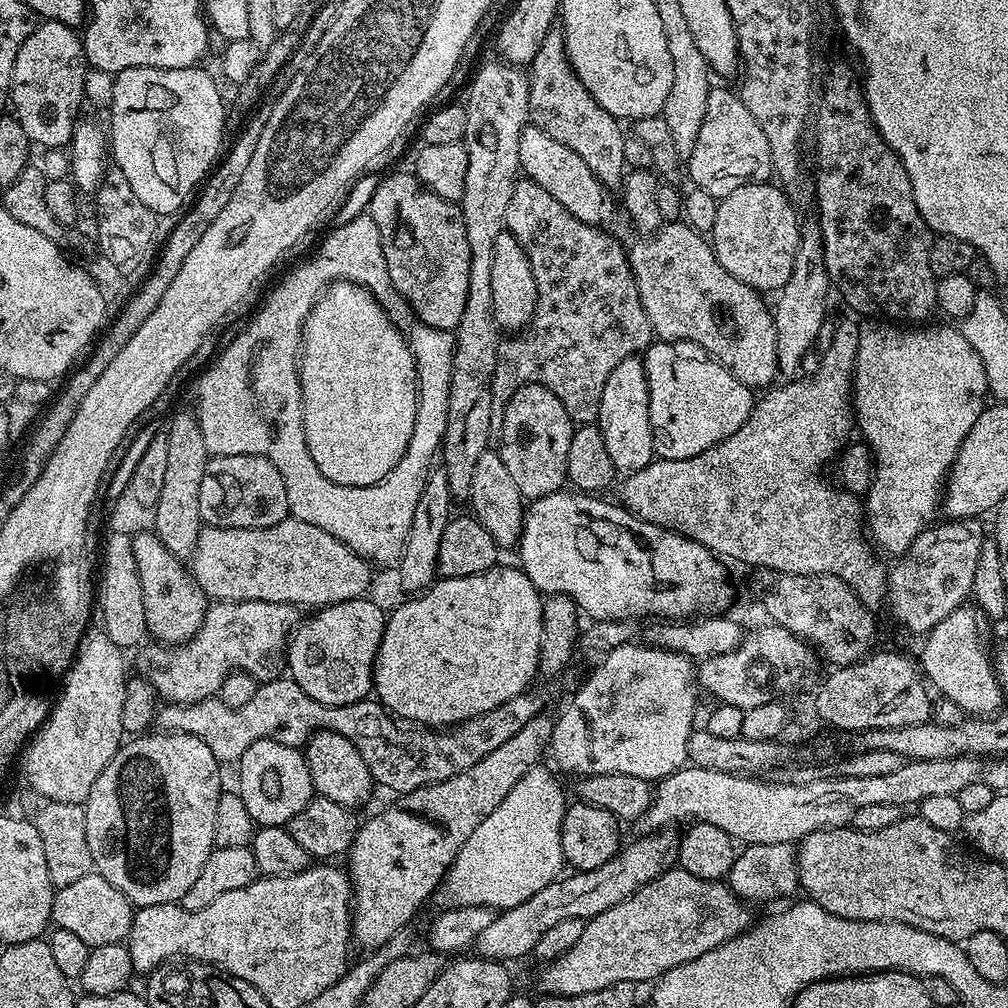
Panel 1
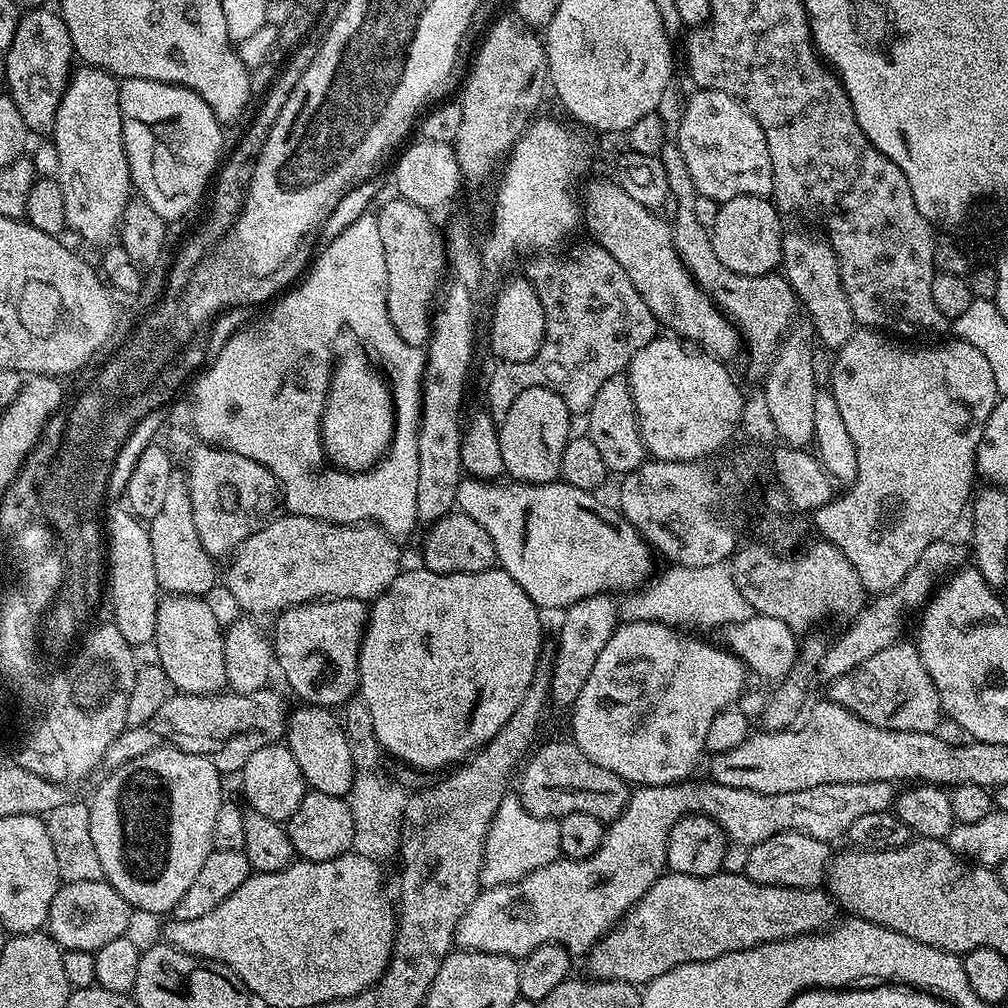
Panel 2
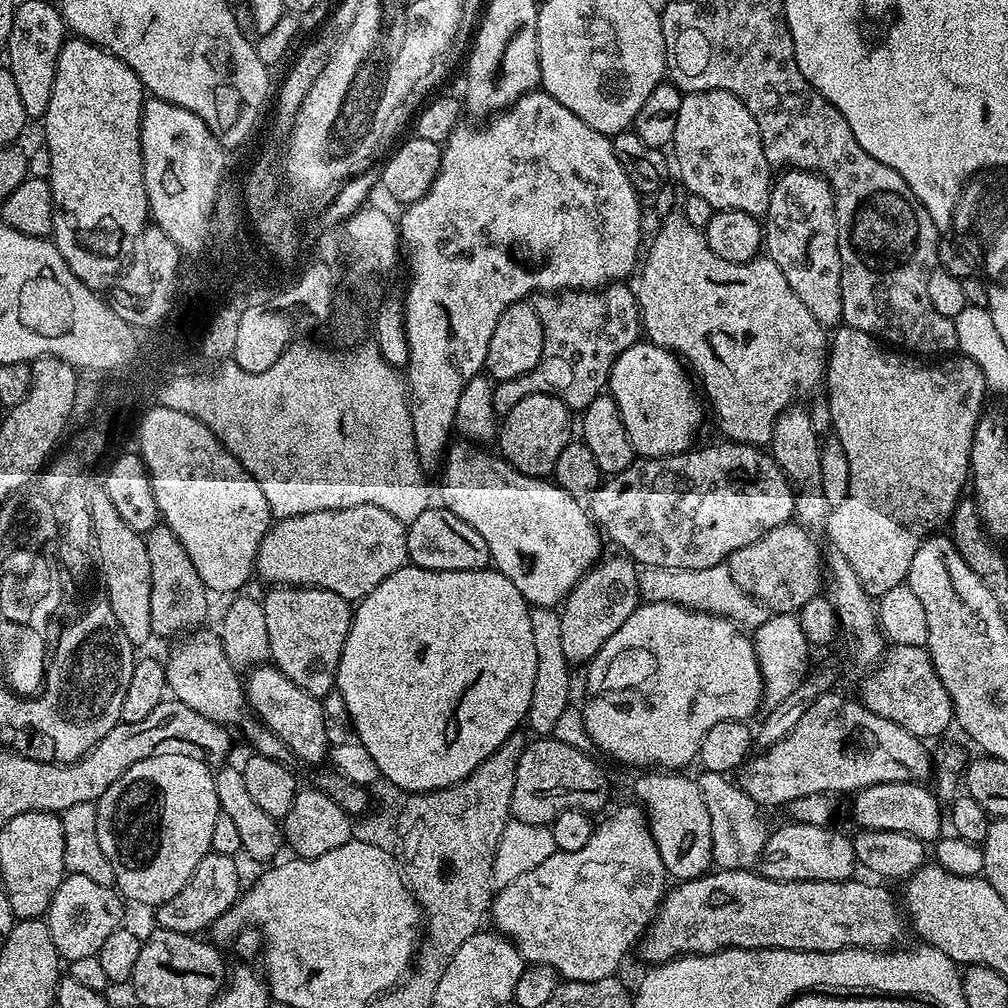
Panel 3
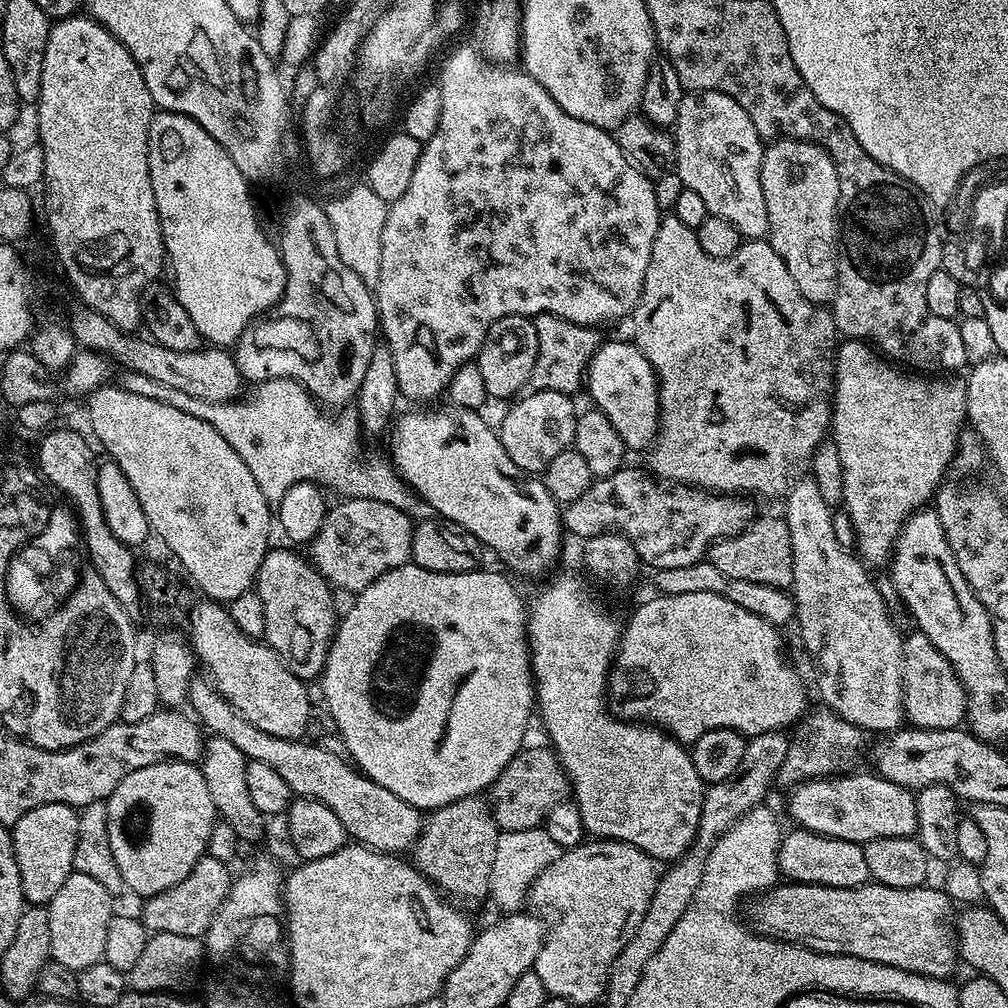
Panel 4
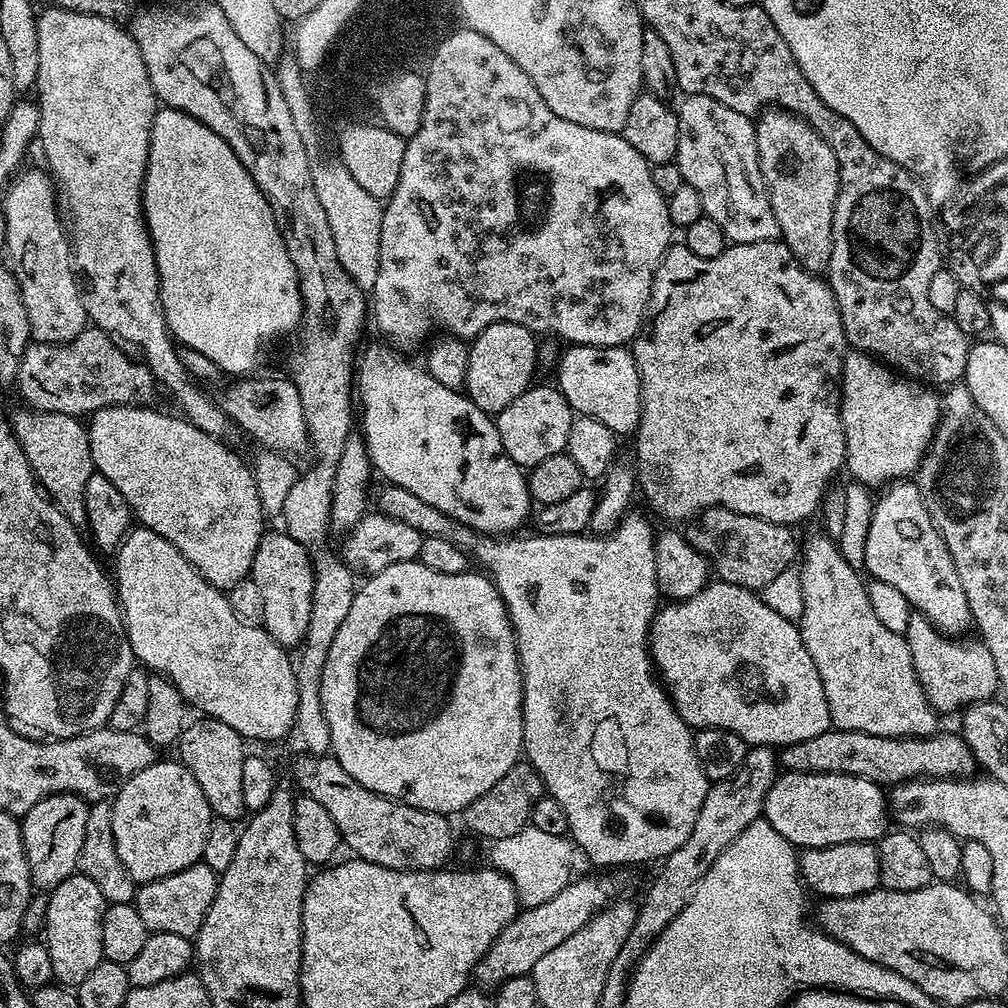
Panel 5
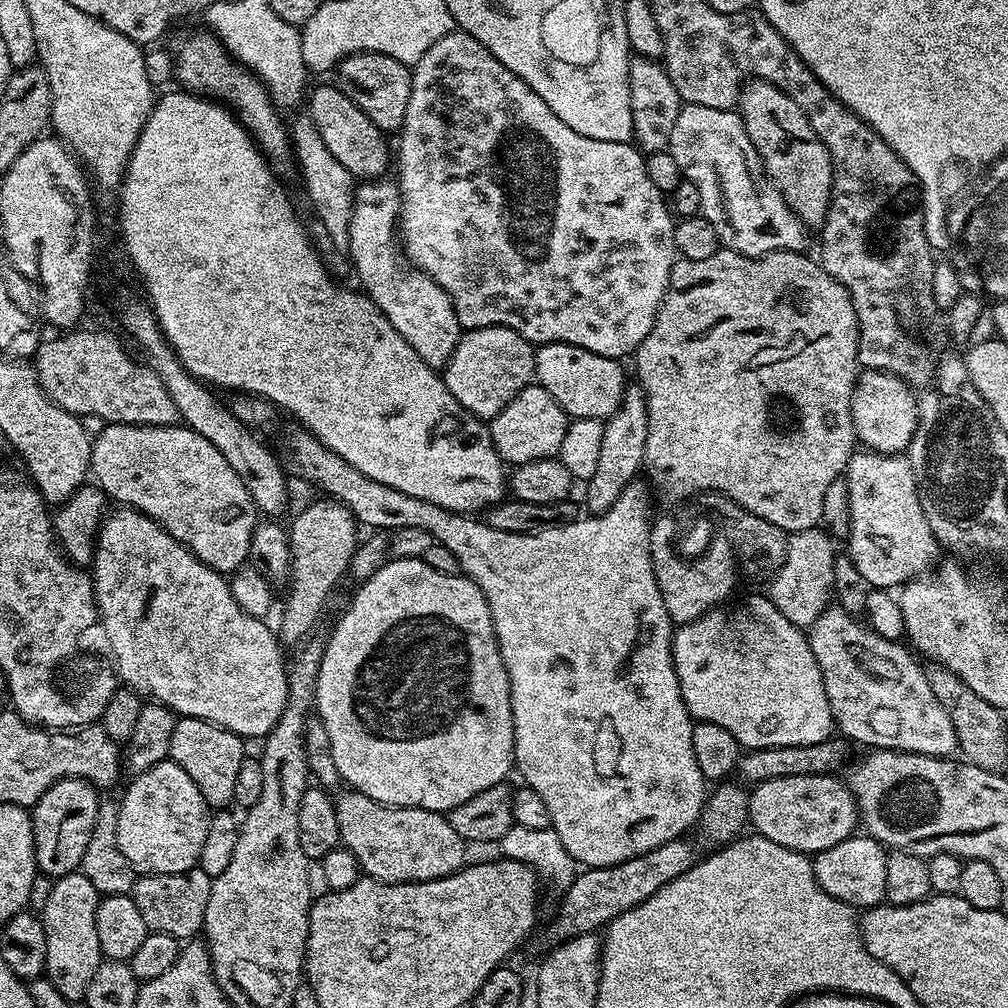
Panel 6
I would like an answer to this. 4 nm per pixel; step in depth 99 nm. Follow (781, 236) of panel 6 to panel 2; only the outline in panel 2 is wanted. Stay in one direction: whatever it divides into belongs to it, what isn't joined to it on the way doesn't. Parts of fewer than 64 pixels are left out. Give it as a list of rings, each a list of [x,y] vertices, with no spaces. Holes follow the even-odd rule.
[[[709,88],[693,93],[684,104],[680,125],[676,128],[676,144],[692,179],[691,187],[699,195],[721,202],[739,196],[771,197],[770,150],[766,150],[762,126],[754,122],[744,103],[730,94]]]

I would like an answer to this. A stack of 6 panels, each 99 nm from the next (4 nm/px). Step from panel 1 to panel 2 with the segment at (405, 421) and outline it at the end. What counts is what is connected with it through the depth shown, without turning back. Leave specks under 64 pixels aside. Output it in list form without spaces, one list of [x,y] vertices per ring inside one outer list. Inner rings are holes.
[[[352,352],[335,361],[332,381],[328,383],[328,397],[320,415],[320,436],[329,461],[346,472],[367,472],[384,459],[392,444],[392,393],[377,368],[362,353]]]

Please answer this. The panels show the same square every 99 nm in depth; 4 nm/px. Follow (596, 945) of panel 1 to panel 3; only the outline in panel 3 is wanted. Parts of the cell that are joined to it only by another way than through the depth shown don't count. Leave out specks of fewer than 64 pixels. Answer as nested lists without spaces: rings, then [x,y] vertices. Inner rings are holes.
[[[732,868],[729,872],[709,871],[703,876],[693,880],[679,881],[676,888],[669,887],[665,891],[664,899],[661,900],[656,914],[652,918],[648,931],[638,941],[638,953],[645,960],[645,965],[655,966],[664,964],[668,960],[674,960],[677,956],[705,956],[711,952],[720,952],[724,948],[781,948],[782,950],[794,950],[795,952],[837,952],[843,948],[872,948],[876,952],[892,950],[903,945],[904,928],[906,932],[906,918],[901,912],[899,903],[894,904],[890,893],[876,884],[867,884],[861,878],[851,880],[839,880],[838,882],[822,882],[821,880],[771,880],[760,875],[759,871],[747,872],[744,868]]]

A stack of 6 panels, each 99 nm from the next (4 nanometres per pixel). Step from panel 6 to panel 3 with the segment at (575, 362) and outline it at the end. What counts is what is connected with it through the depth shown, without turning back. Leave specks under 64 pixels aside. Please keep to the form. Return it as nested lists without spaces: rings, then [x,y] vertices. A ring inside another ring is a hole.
[[[637,342],[622,350],[608,375],[606,392],[618,406],[637,457],[676,456],[693,447],[705,409],[689,369],[675,352],[651,342]]]

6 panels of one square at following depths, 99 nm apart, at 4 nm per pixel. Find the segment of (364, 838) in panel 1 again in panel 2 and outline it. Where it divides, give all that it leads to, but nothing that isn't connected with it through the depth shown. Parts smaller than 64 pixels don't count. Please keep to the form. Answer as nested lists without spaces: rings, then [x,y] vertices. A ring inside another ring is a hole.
[[[601,594],[587,596],[576,604],[569,604],[563,609],[564,621],[560,624],[560,637],[554,643],[552,657],[552,694],[550,697],[553,705],[564,710],[571,709],[576,703],[578,694],[582,694],[582,686],[586,686],[586,678],[594,670],[594,662],[598,662],[598,654],[610,642],[618,627],[616,614],[617,601],[611,595]]]

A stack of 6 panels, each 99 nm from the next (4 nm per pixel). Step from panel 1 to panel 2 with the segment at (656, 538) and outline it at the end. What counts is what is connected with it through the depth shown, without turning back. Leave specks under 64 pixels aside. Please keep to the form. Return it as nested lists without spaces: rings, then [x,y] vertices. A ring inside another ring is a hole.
[[[465,478],[461,480],[458,486],[456,508],[466,513],[470,518],[474,518],[478,522],[478,526],[482,526],[482,530],[486,530],[486,534],[490,534],[490,542],[494,542],[494,550],[496,551],[496,564],[503,568],[505,572],[508,572],[510,578],[514,578],[514,582],[518,582],[518,586],[522,586],[522,590],[526,590],[526,594],[535,602],[537,608],[541,610],[547,610],[547,608],[563,610],[569,604],[576,604],[587,596],[616,593],[627,594],[648,583],[654,572],[654,569],[652,569],[652,559],[654,559],[652,549],[640,537],[638,530],[634,530],[634,526],[630,526],[630,522],[626,517],[613,505],[611,508],[610,505],[603,504],[598,498],[599,495],[586,490],[578,490],[578,486],[570,486],[563,482],[553,482],[550,484],[500,483],[504,482],[493,482],[479,478]]]

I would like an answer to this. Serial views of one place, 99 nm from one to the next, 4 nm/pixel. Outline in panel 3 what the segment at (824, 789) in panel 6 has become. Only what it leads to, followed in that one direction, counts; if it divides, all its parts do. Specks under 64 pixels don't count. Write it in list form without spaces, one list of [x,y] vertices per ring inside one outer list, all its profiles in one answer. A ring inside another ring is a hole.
[[[886,782],[870,786],[855,793],[851,800],[852,816],[857,824],[855,827],[860,830],[894,830],[898,834],[910,834],[925,842],[936,842],[942,836],[940,827],[945,827],[946,824],[940,800],[931,787],[920,782]]]

